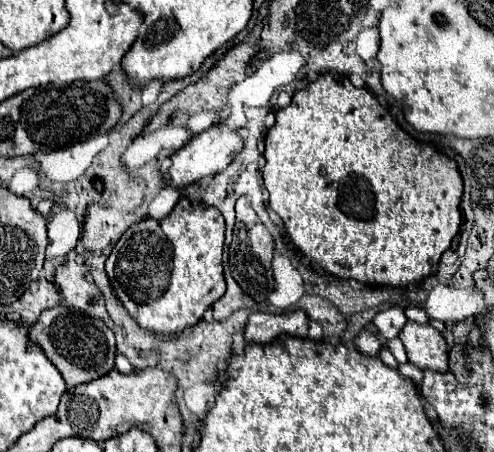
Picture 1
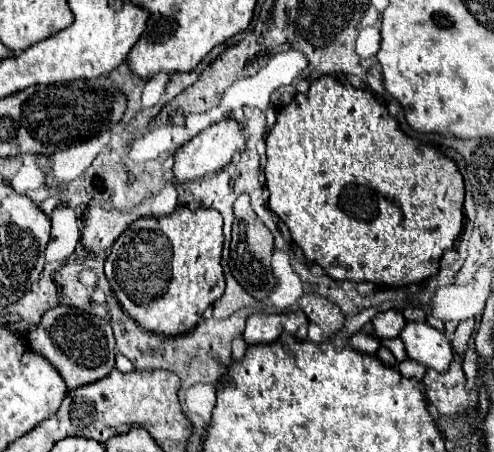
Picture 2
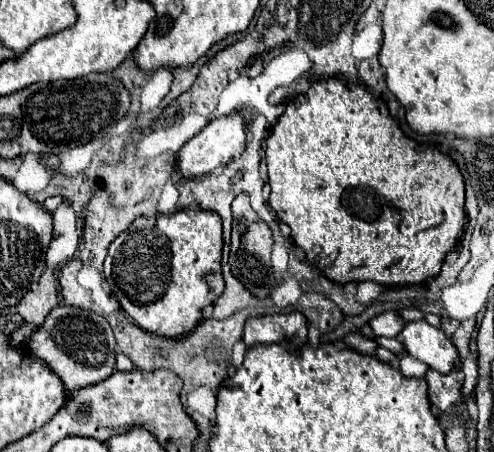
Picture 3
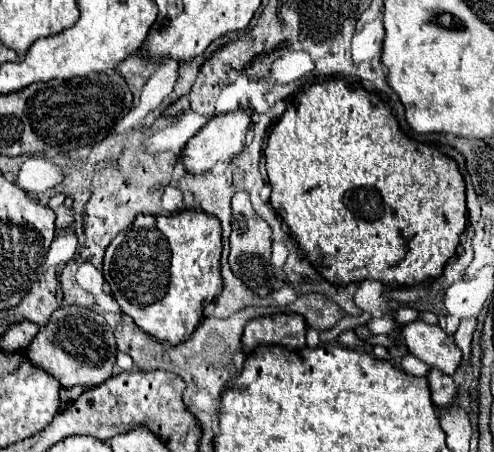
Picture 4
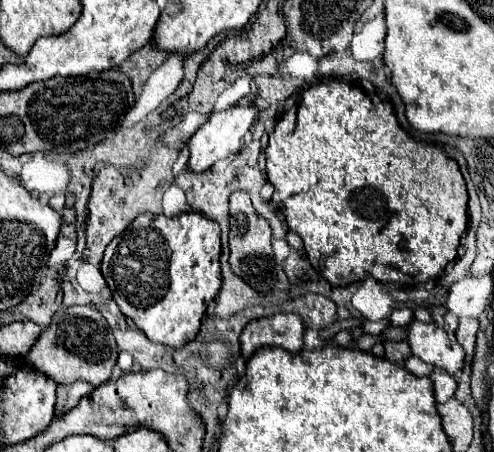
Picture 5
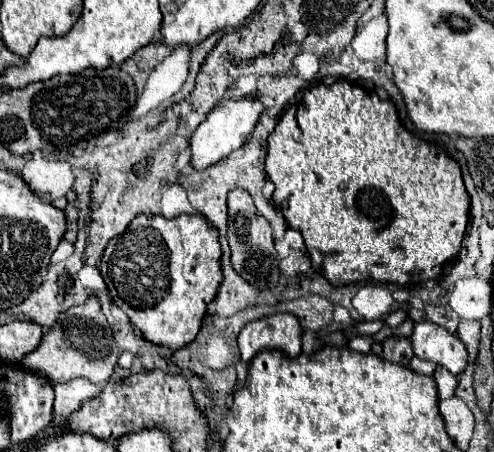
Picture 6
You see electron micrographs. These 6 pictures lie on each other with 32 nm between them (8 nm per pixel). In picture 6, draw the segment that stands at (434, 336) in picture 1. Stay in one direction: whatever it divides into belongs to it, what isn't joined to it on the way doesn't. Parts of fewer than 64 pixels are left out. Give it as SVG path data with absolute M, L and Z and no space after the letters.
M416 322L410 340L418 358L446 366L454 376L460 374L468 364L468 350L464 342L434 322Z

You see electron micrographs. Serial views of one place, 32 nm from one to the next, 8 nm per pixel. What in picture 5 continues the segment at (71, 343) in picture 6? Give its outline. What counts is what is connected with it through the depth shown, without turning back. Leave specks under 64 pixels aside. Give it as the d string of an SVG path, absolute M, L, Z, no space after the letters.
M94 304L70 306L58 312L52 324L40 334L40 340L24 356L24 364L44 372L56 384L72 384L86 380L94 386L102 386L110 380L112 368L118 358L118 346L112 336L112 328Z

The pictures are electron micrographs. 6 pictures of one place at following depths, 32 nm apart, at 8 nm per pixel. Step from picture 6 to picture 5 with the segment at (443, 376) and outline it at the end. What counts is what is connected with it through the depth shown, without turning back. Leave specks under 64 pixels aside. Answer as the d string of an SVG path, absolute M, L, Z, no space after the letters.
M434 368L434 372L432 372L430 378L434 382L434 392L436 392L436 402L438 404L442 404L442 402L446 402L448 398L454 396L456 386L458 386L458 382L454 380L454 376L450 376L448 372L444 372L442 368Z

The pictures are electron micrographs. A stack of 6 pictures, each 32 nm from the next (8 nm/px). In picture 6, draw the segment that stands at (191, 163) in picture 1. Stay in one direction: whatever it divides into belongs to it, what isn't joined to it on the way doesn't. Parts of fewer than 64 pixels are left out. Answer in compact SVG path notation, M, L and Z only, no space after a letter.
M242 96L236 100L226 100L224 104L218 104L210 110L210 114L202 120L202 124L194 130L190 138L190 148L192 148L192 166L196 170L204 170L210 164L216 164L218 160L226 158L230 152L238 150L248 134L254 130L258 124L260 114L266 110L266 106L260 102L256 96Z

